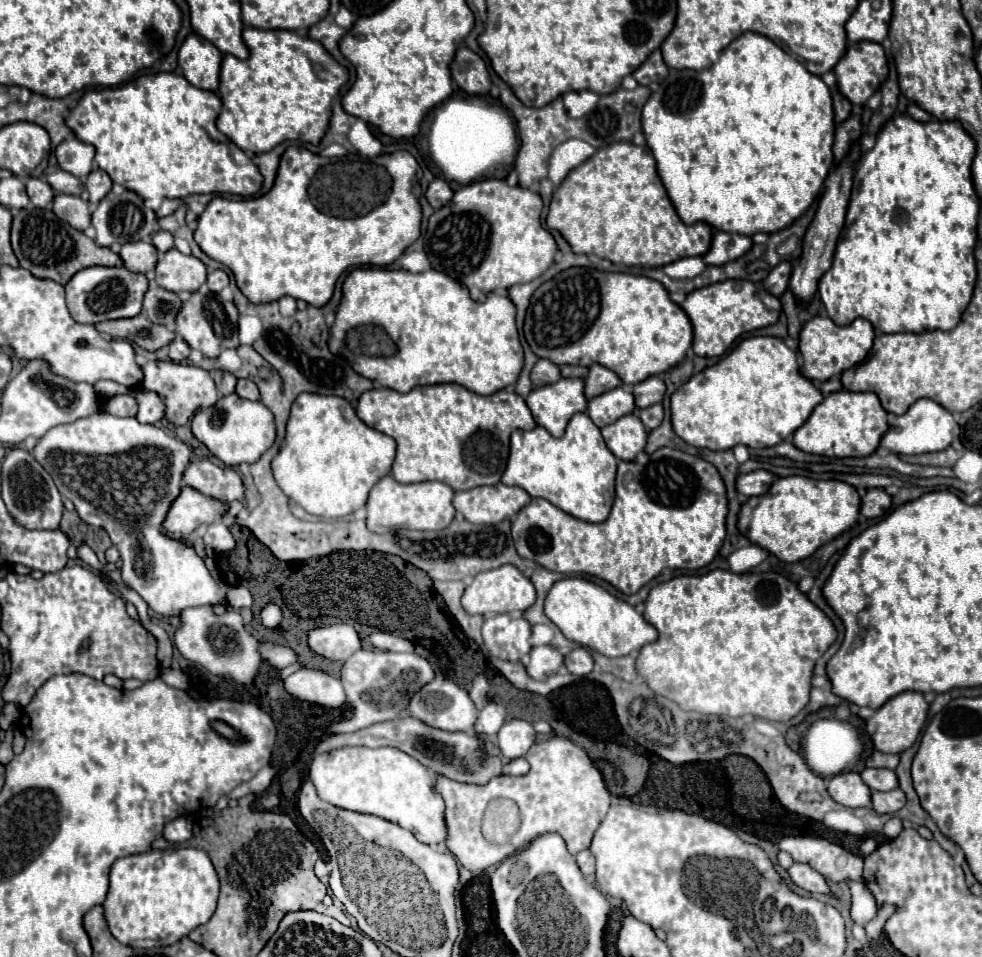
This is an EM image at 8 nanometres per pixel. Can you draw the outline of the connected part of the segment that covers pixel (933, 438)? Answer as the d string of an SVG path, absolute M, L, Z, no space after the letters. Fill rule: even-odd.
M922 398L914 402L908 412L902 416L890 416L890 430L882 438L880 446L896 452L896 454L924 454L924 452L940 452L948 448L960 436L960 426L954 420L954 414L936 404L934 400Z

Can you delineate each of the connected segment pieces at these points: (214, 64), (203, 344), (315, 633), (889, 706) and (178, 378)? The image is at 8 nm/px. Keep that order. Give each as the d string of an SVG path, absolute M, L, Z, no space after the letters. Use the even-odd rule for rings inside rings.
M190 34L178 52L178 66L184 78L202 90L218 90L220 62L222 52L200 34Z
M194 292L188 302L184 302L180 314L176 316L178 334L190 344L190 348L200 350L208 358L216 358L226 348L238 348L238 310L234 302L222 300L218 294Z
M334 624L316 628L308 634L310 648L328 658L328 660L346 660L356 650L360 650L360 638L358 632L350 624Z
M902 692L894 698L890 698L882 708L876 710L876 714L872 718L866 720L866 734L872 738L872 744L876 750L900 754L918 740L918 736L926 724L926 718L928 718L928 708L930 708L930 704L926 702L922 692Z
M148 362L146 366L142 366L142 370L144 370L142 388L152 390L152 392L156 392L156 394L160 394L164 398L164 402L166 402L166 418L172 424L178 424L178 426L188 424L190 416L196 410L208 408L208 406L216 404L216 400L218 400L214 380L212 380L210 372L204 370L204 368L178 364L178 362Z

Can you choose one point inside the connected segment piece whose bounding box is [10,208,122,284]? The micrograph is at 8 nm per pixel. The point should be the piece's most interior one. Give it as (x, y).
(39, 239)

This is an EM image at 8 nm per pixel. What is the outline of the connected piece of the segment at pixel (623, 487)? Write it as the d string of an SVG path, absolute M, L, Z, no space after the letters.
M660 448L642 460L618 462L614 506L608 520L602 524L586 524L544 498L532 498L532 502L524 506L512 522L512 538L522 558L534 560L552 572L598 576L624 594L636 594L664 568L696 570L708 566L724 542L726 514L726 488L716 466L682 450Z

